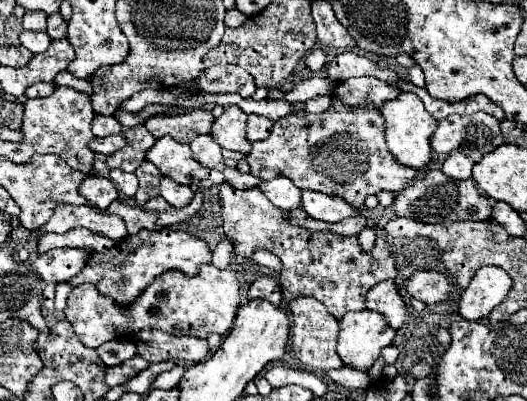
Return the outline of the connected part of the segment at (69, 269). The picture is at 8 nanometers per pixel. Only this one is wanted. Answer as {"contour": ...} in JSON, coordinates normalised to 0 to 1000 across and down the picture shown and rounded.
{"contour":[[[99,621],[91,631],[72,636],[65,651],[68,681],[83,696],[91,711],[110,711],[125,696],[137,696],[140,686],[152,681],[152,671],[167,651],[167,631],[156,621]]]}

